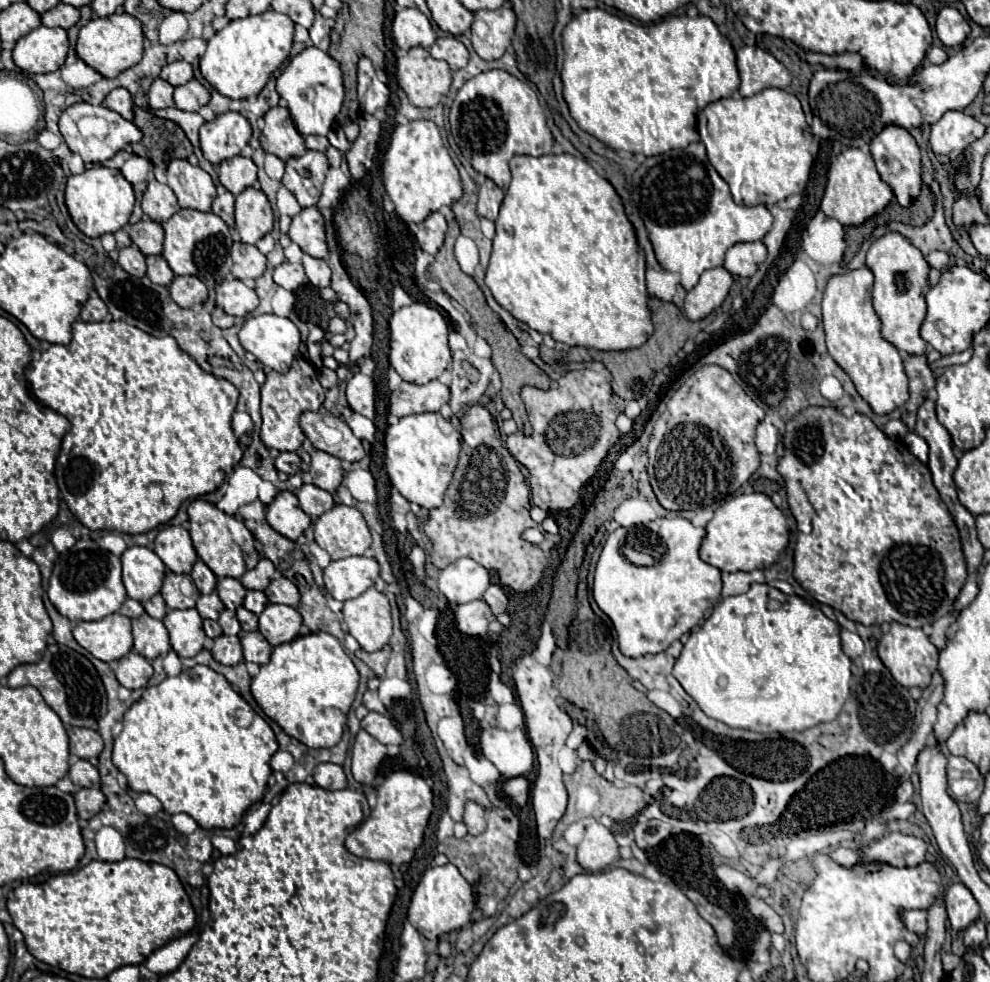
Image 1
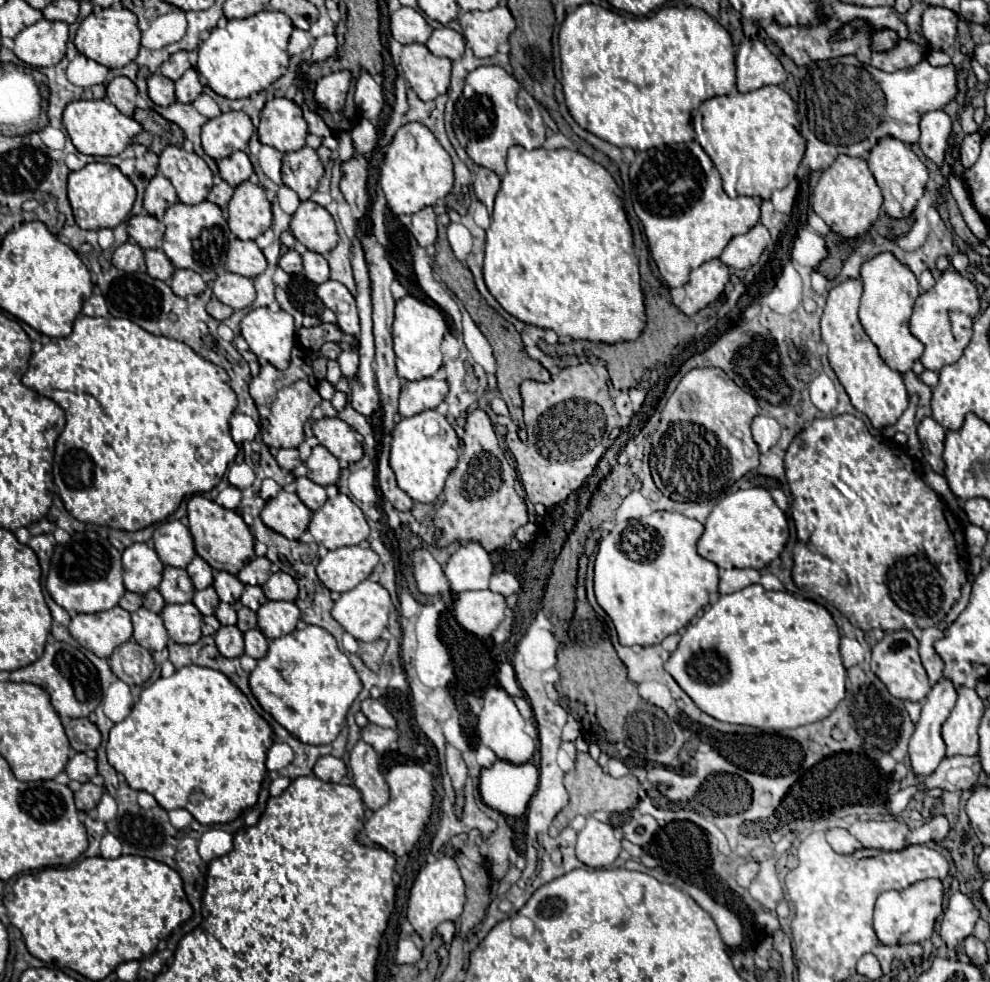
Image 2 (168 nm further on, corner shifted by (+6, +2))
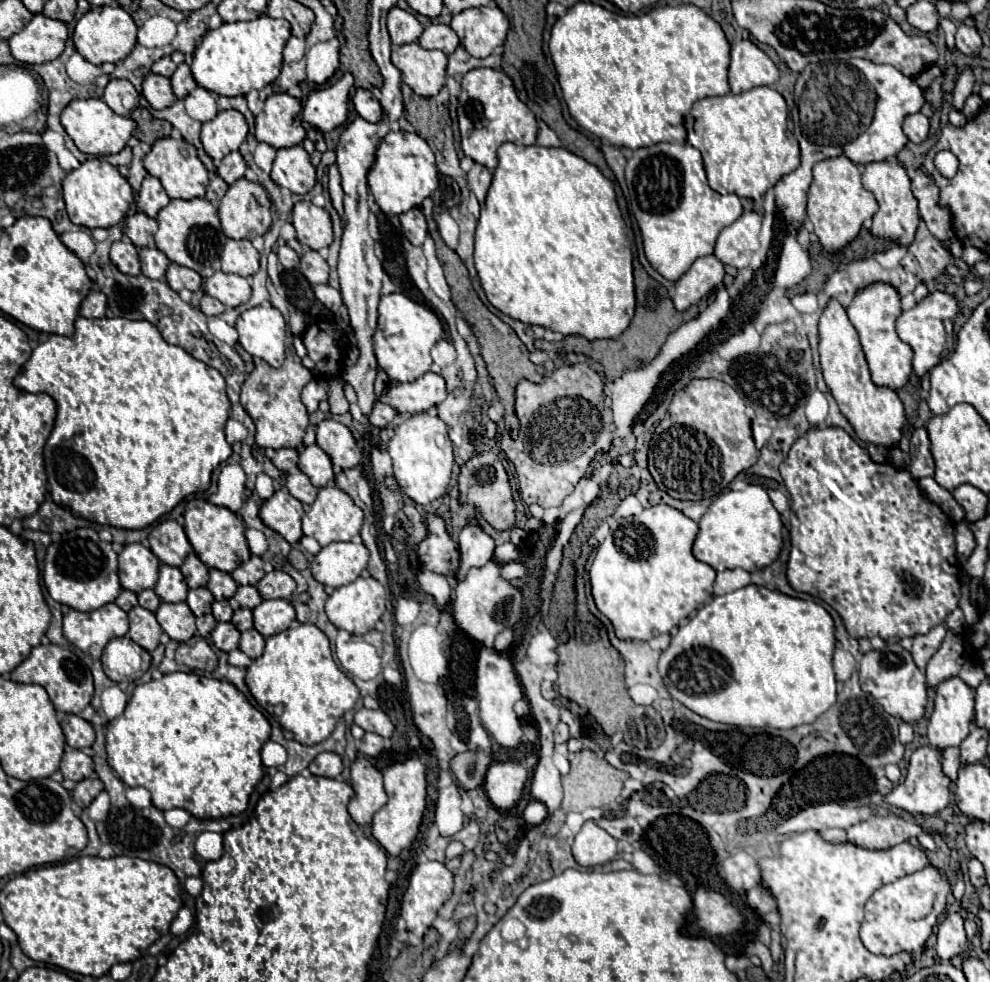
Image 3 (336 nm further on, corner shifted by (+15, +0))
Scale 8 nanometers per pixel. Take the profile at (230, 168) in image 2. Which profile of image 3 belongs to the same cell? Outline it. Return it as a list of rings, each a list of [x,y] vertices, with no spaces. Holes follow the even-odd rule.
[[[232,151],[230,155],[226,155],[220,165],[218,165],[218,175],[228,183],[232,185],[234,181],[238,181],[240,177],[244,177],[244,171],[246,171],[246,163],[240,155],[240,151]]]

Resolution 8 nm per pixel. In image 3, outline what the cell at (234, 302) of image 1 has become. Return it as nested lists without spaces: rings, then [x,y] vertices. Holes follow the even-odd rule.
[[[216,271],[206,279],[206,293],[226,307],[240,307],[250,299],[250,285],[240,275],[230,275],[224,271]]]

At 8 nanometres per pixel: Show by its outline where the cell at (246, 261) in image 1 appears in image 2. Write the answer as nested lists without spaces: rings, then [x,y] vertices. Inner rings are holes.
[[[233,237],[229,243],[225,267],[231,273],[239,273],[239,275],[253,279],[267,269],[267,261],[255,241],[241,241]]]

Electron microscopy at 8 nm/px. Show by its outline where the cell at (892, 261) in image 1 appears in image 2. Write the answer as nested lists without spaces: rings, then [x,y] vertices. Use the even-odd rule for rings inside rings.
[[[881,253],[861,267],[861,279],[863,279],[863,295],[861,295],[861,307],[859,307],[859,321],[869,335],[869,339],[879,349],[881,359],[897,373],[907,373],[913,363],[921,357],[921,341],[915,339],[909,331],[909,317],[915,305],[915,299],[919,297],[919,281],[917,277],[899,263],[891,253]]]

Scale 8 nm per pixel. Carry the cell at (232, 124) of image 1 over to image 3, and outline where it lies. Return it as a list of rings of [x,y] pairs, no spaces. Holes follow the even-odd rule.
[[[220,111],[212,121],[202,125],[202,145],[204,151],[214,159],[218,165],[222,157],[236,151],[248,135],[248,125],[242,113],[238,111]]]

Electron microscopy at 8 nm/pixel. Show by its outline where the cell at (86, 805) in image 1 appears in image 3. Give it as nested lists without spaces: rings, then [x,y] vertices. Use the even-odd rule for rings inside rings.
[[[84,779],[84,781],[76,783],[76,789],[72,791],[72,799],[78,807],[86,809],[102,789],[104,789],[104,785],[100,779]]]

